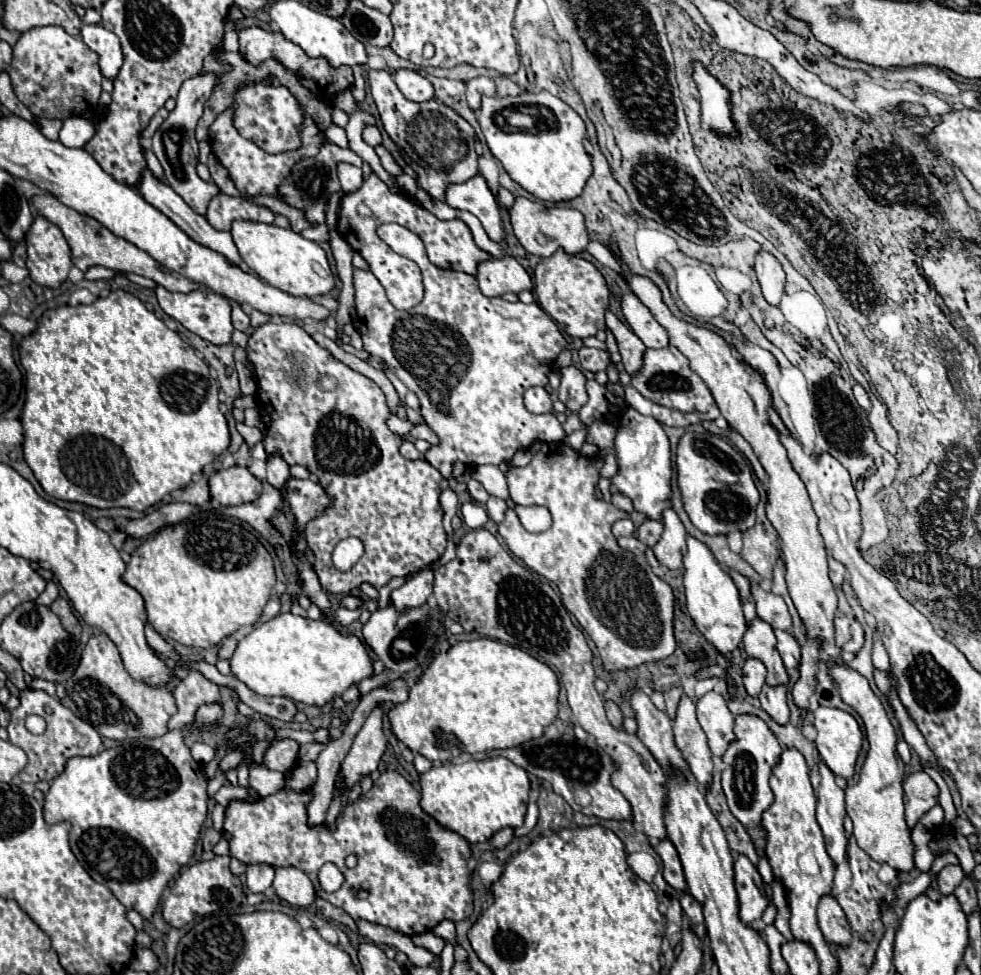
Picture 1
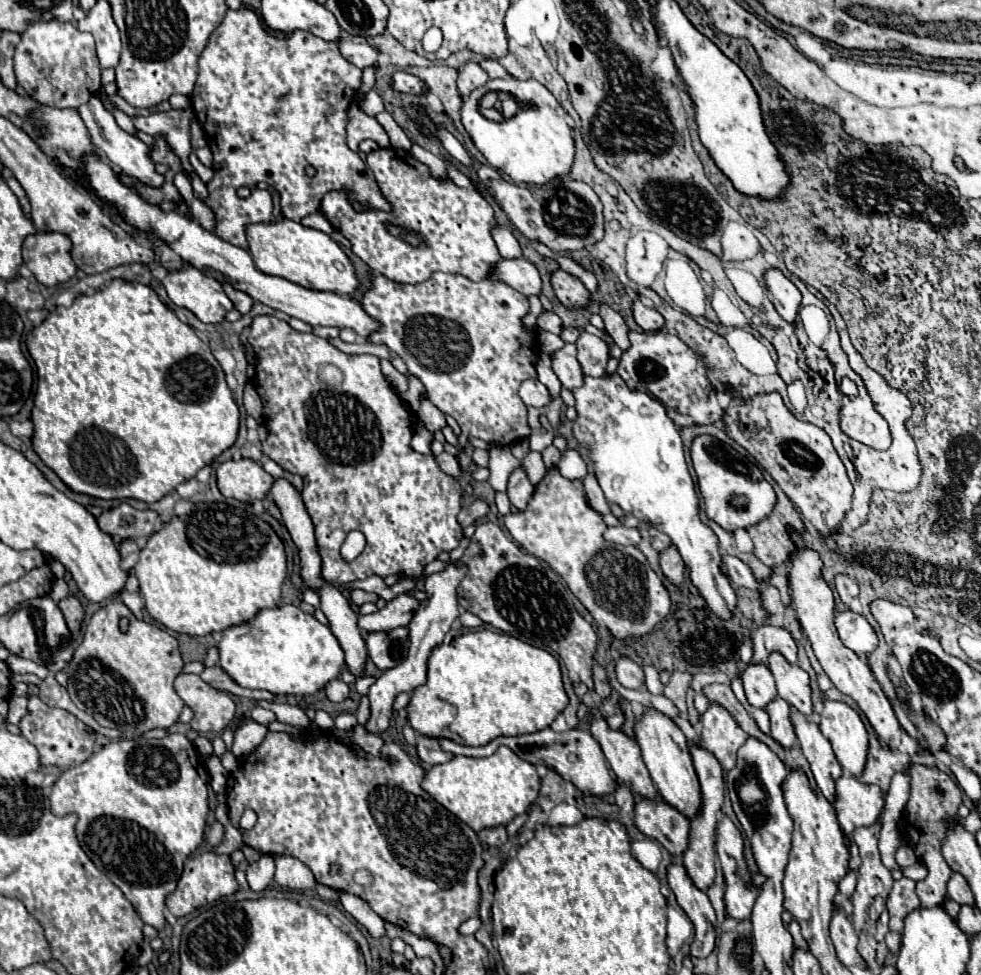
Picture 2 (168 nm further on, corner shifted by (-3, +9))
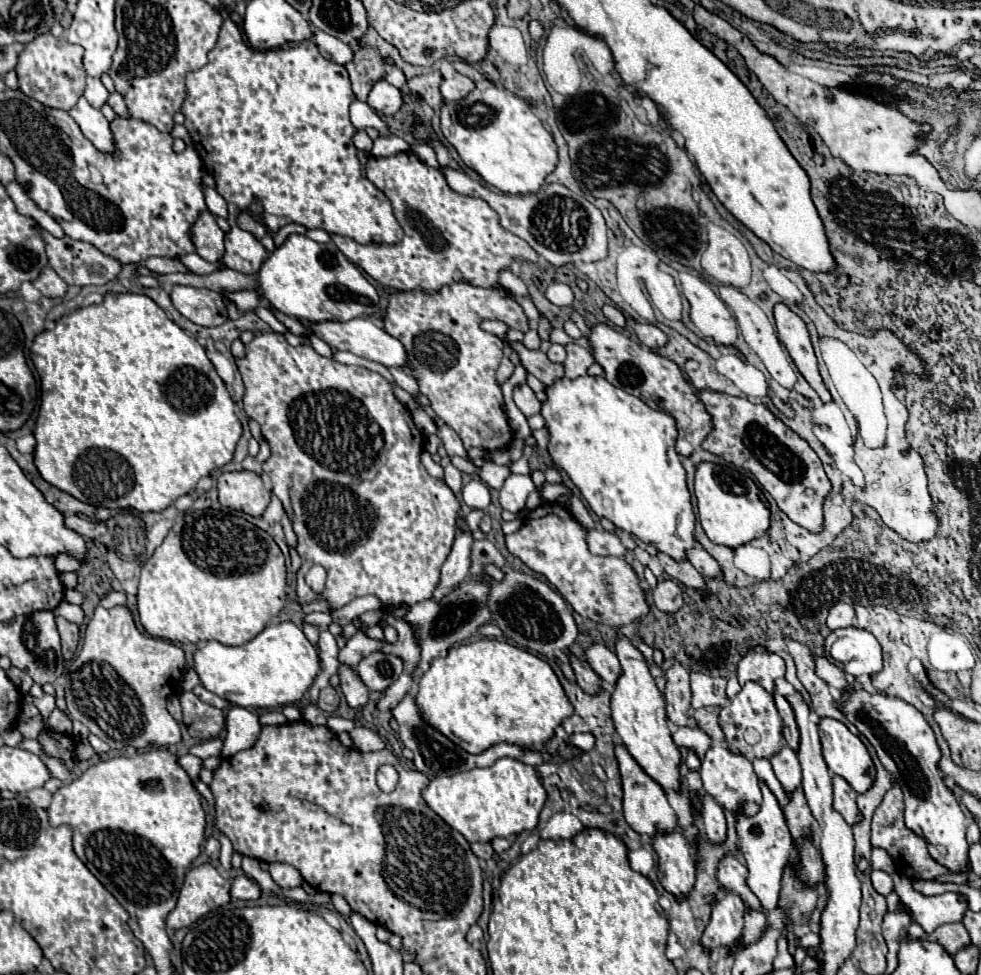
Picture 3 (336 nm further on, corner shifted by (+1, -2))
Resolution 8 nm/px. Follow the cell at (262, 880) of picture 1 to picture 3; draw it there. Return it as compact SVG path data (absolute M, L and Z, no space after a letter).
M238 876L238 878L234 878L232 890L230 890L230 894L232 894L234 898L246 900L246 902L248 902L248 900L258 900L260 892L262 892L260 884L258 884L256 880L248 878L248 876Z

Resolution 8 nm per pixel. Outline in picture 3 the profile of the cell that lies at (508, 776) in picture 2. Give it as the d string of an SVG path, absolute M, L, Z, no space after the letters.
M500 758L490 768L474 768L474 770L458 772L452 776L436 776L422 790L422 798L446 824L458 830L468 842L490 842L498 836L510 838L524 830L534 830L538 824L540 810L546 802L546 790L542 788L542 782L532 766L522 764L514 758Z

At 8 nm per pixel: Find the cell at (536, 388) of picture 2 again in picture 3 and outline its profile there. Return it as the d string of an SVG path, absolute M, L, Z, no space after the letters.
M520 384L514 388L514 402L516 406L520 408L520 412L528 418L528 416L534 416L540 412L540 400L536 398L534 390L528 386L528 384Z

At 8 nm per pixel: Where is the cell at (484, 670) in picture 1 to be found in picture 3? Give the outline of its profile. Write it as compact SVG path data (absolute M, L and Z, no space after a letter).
M482 638L472 644L454 646L446 658L432 660L430 668L420 678L416 704L422 712L422 718L432 728L442 732L448 740L470 754L484 752L486 748L500 742L516 746L544 744L562 724L562 720L574 712L554 670L546 660L494 638Z

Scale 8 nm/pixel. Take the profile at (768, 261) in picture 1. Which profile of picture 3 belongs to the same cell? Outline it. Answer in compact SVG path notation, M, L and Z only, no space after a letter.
M778 302L774 306L774 318L776 318L776 328L778 328L780 342L786 346L788 354L792 356L792 360L798 366L798 370L802 372L802 376L820 394L822 402L832 402L832 396L826 390L826 386L822 384L822 378L818 374L814 348L812 348L810 334L806 330L804 320L782 302Z

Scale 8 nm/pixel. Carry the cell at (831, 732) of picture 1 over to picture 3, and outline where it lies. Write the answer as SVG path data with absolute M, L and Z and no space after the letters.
M822 718L818 730L828 768L842 776L856 792L866 792L874 782L876 770L862 740L834 718Z

